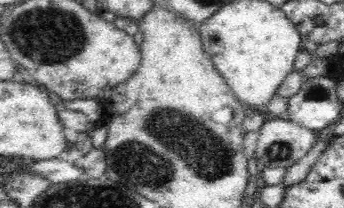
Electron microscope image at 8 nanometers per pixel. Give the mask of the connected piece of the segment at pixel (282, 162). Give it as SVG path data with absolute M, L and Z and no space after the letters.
M290 120L265 121L259 129L253 158L254 171L262 167L294 165L319 140L318 131L306 129Z

